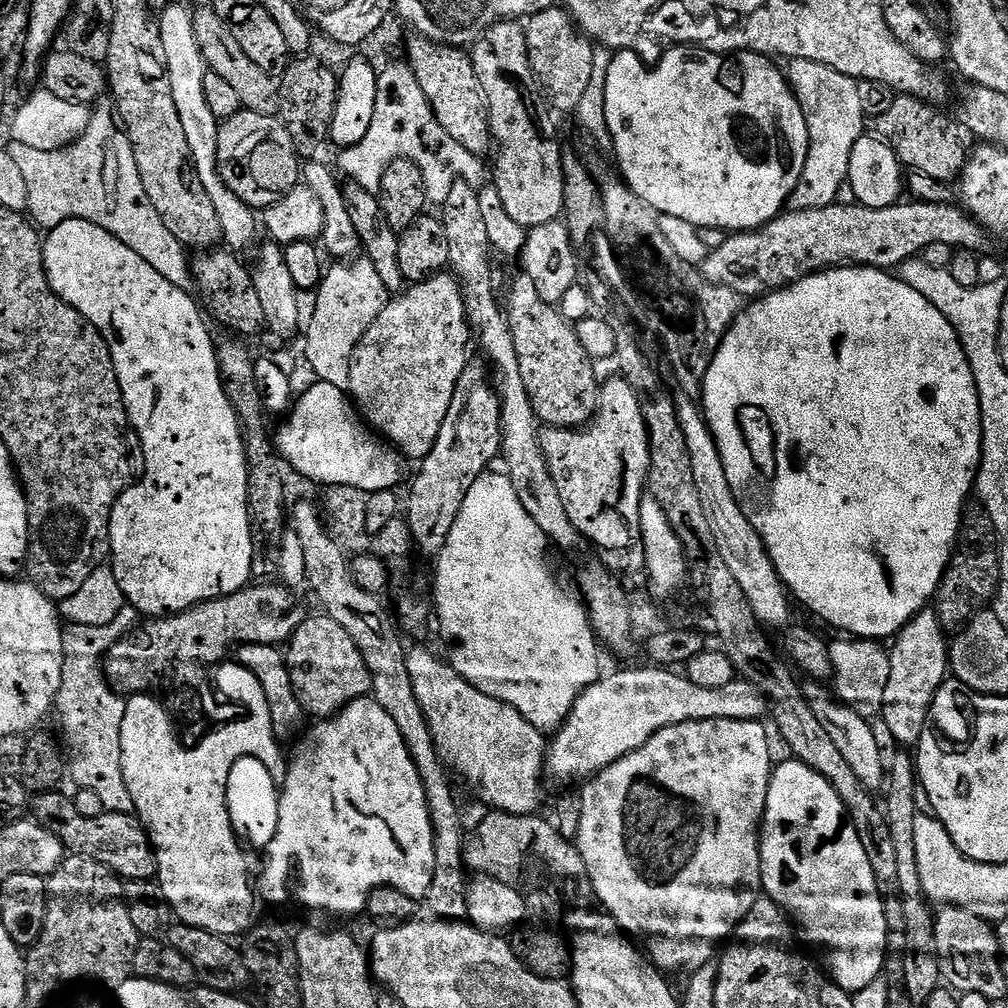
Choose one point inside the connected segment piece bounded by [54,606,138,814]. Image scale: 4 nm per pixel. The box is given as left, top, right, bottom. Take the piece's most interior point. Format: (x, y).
(91, 709)

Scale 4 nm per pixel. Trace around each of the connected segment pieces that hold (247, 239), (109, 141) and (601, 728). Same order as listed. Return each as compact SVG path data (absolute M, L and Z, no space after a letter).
M172 2L159 13L158 19L162 34L162 47L166 49L170 90L174 90L174 106L178 106L178 118L182 118L182 130L186 133L186 142L190 142L190 165L195 175L202 181L206 193L210 194L211 201L214 202L224 234L223 243L231 251L237 254L243 253L243 248L257 243L256 222L258 226L258 216L246 202L242 202L242 198L238 198L238 194L234 194L234 190L230 190L224 185L218 174L218 130L220 124L211 113L209 103L206 102L203 83L209 69L204 62L203 51L199 48L198 38L195 37L193 13L189 9L184 9L177 2Z
M104 102L97 103L91 109L92 117L86 130L65 148L34 150L34 146L12 144L10 148L12 157L23 169L22 178L26 178L27 211L31 219L44 230L51 230L64 220L78 219L94 222L94 226L102 226L102 230L113 232L140 258L146 258L146 262L150 262L150 266L154 266L154 270L158 270L164 278L175 284L183 285L184 279L189 279L190 276L190 256L189 258L187 256L189 253L183 244L180 244L178 238L174 238L170 231L166 230L165 223L162 222L157 210L154 210L150 198L146 196L142 178L139 177L132 143L128 140L127 132L118 123L113 109L109 105L108 108Z
M647 666L648 668L628 668L625 672L616 672L613 676L605 675L591 684L576 699L570 714L564 719L561 728L556 729L548 745L546 772L556 780L580 780L591 778L603 768L610 767L614 761L626 754L638 750L658 730L671 724L681 724L691 720L758 720L763 721L769 715L768 697L748 680L737 678L718 688L698 686L688 680L687 675L667 667Z

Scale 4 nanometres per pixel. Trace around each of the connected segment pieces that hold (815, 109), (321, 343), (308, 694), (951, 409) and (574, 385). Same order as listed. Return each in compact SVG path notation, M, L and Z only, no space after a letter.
M788 60L786 79L788 87L802 106L802 114L808 127L808 150L802 176L788 199L791 211L820 209L832 204L848 177L850 154L856 142L866 132L866 117L862 110L862 94L858 94L858 82L846 74L838 74L822 62Z
M367 258L351 262L336 262L323 273L315 289L317 305L313 317L306 326L308 341L304 344L304 356L312 367L317 381L347 389L350 382L350 362L358 342L370 330L370 326L382 314L390 299L390 291L381 275Z
M326 614L319 615L312 616L309 620L308 617L301 619L297 624L295 634L286 644L286 659L288 667L292 670L292 681L294 690L298 694L298 702L304 708L305 713L309 717L316 716L312 718L327 718L335 716L351 700L369 695L372 690L372 679L370 670L366 670L366 662L362 662L362 654L358 646L354 646L354 638L350 638L350 634L346 634L346 630L342 630L342 626L334 622L334 618Z
M841 266L830 268L823 272L816 272L812 276L802 278L798 282L789 284L787 288L778 288L774 292L768 292L765 296L753 299L740 313L733 322L732 327L723 336L719 343L719 348L708 368L707 375L704 376L702 385L702 413L708 422L708 427L712 429L712 437L716 440L718 450L722 454L722 462L726 466L726 478L730 482L730 490L734 498L740 504L740 509L746 514L746 518L758 530L762 542L768 548L770 558L774 562L776 572L780 579L784 581L784 587L788 589L793 597L796 596L813 612L816 616L821 616L828 624L833 624L836 628L841 628L841 633L847 634L852 638L863 638L865 640L883 641L883 636L888 638L895 637L897 632L901 632L918 613L924 611L933 603L939 584L943 580L944 572L951 562L953 551L957 544L957 536L960 535L962 521L966 515L964 503L968 500L968 495L973 495L976 483L976 472L980 468L980 455L983 446L983 422L980 413L980 399L978 398L978 386L974 374L970 370L970 362L964 353L962 342L950 326L948 319L918 290L909 288L906 281L901 280L899 275L882 268L870 268L867 266Z
M520 274L512 284L508 292L508 304L506 300L506 315L508 324L512 328L514 338L514 350L518 354L518 370L522 374L522 382L526 386L526 394L536 411L537 421L553 428L577 429L587 425L596 415L600 407L601 381L596 381L597 365L579 341L575 327L564 319L559 307L555 304L547 304L540 297L538 286L530 277Z

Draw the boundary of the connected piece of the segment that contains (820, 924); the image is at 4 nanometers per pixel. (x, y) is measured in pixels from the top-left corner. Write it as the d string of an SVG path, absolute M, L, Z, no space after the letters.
M777 763L773 767L772 781L766 794L766 810L760 834L762 888L767 899L783 908L794 921L799 929L799 939L801 936L806 943L828 951L823 967L830 979L844 992L855 994L881 979L886 968L889 951L884 899L878 894L878 882L874 882L874 870L870 870L866 850L862 850L862 842L834 786L830 786L830 782L826 782L826 778L822 778L822 774L810 766L791 763Z

